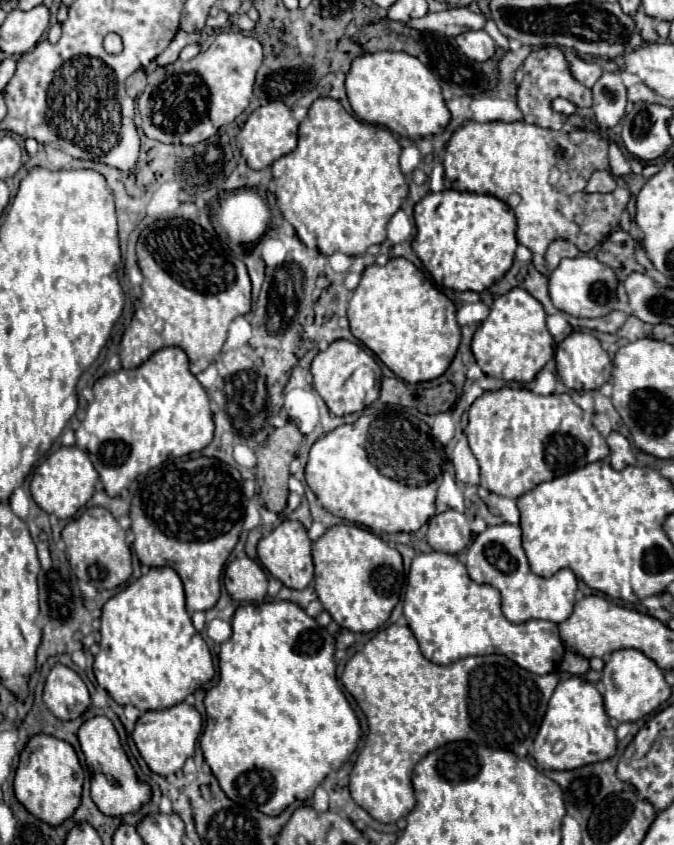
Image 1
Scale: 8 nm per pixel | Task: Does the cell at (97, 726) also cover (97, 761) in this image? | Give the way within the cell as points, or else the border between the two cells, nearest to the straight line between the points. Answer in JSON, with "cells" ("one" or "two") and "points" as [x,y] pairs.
{"cells":"one","points":[[95,745]]}

